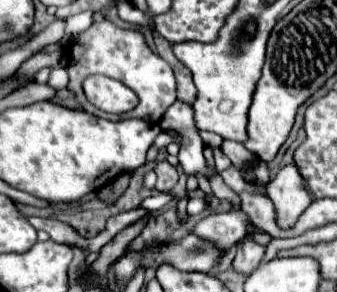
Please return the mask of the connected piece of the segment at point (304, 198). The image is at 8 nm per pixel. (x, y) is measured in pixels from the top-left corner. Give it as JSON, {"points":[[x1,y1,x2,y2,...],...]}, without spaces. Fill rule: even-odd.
{"points":[[288,164,278,170,276,178,266,186,270,200,276,206,278,224,282,228,290,228,296,218,310,206,312,196,304,186,302,176,298,174,294,164]]}

